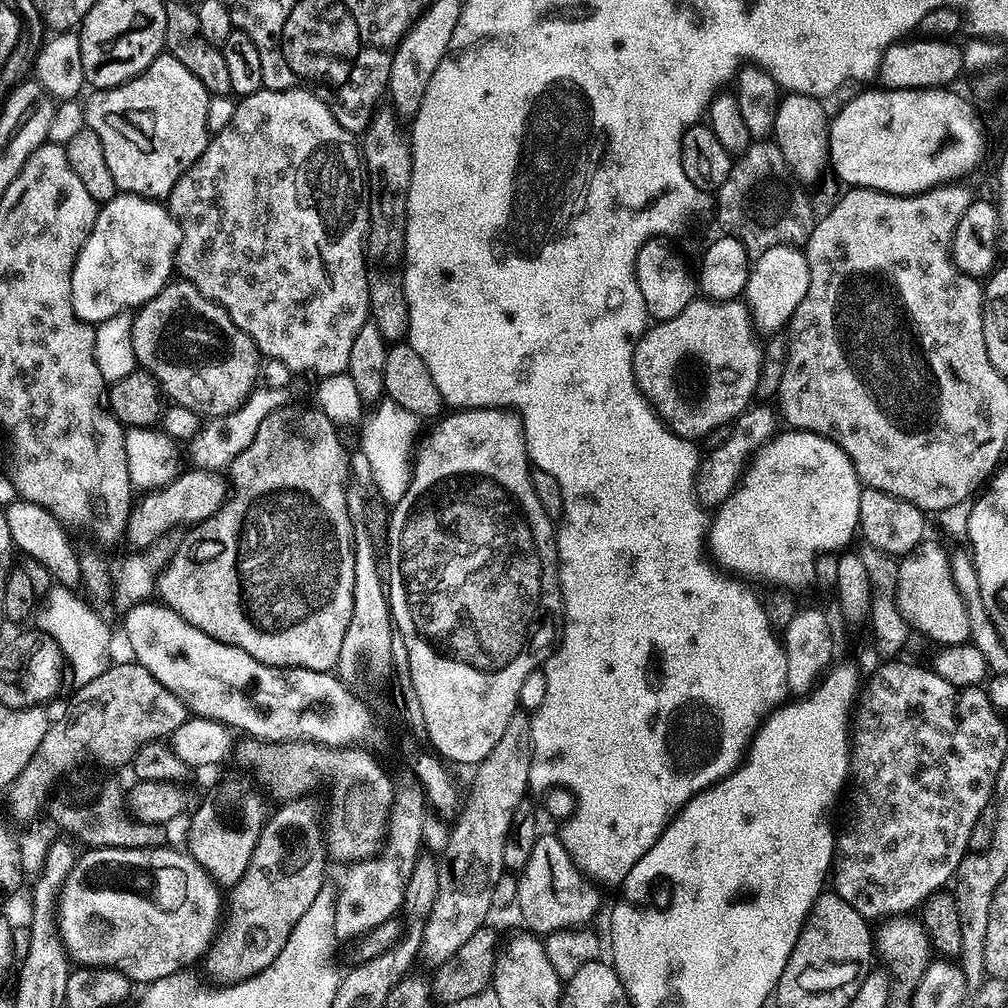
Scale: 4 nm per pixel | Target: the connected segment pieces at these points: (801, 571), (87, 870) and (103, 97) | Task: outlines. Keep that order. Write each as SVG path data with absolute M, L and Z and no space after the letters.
M781 431L757 453L730 498L715 509L711 549L713 546L715 554L735 573L757 572L762 579L772 580L783 589L790 584L804 584L808 576L816 576L816 557L820 553L839 553L851 545L848 543L852 535L857 535L861 487L850 458L833 440L813 432Z
M161 846L159 848L93 848L85 851L79 857L74 870L68 875L68 881L64 884L63 891L60 892L60 907L58 909L58 919L60 922L60 936L64 939L64 946L68 949L69 957L77 965L87 966L89 968L113 968L122 974L126 974L129 980L139 982L141 985L147 986L153 982L164 980L170 974L182 972L193 967L192 963L203 961L208 954L208 949L218 936L218 929L221 927L222 916L220 920L220 892L212 875L206 870L202 870L202 866L198 866L198 862L194 857L188 855L187 851L176 848L168 848L169 846Z
M161 54L130 82L91 94L84 107L86 127L102 138L106 166L117 189L148 200L166 198L178 178L206 150L210 139L210 93L178 58Z

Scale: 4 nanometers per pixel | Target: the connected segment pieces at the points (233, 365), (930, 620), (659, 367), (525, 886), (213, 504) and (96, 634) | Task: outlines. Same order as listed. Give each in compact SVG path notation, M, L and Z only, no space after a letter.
M176 278L165 284L154 301L168 304L168 316L160 316L164 320L164 332L152 336L149 346L148 308L143 304L132 316L137 365L156 380L161 393L171 403L186 406L186 410L194 410L201 418L225 416L240 407L257 387L256 375L262 363L253 340L234 326L224 307L203 296L187 280Z
M925 538L913 552L899 561L896 576L894 603L902 620L924 636L929 636L936 646L969 643L970 621L966 603L951 573L950 552L936 540Z
M693 298L682 314L653 323L637 342L632 355L636 385L657 416L672 431L690 441L695 441L696 436L711 437L716 428L739 420L753 403L764 370L765 351L765 345L756 334L758 328L753 321L752 310L743 299Z
M556 834L536 837L530 862L519 873L518 881L515 907L520 908L520 916L528 927L525 929L536 934L591 925L600 908L600 892L596 889L599 887L580 871Z
M203 468L187 471L181 471L169 484L145 491L141 495L144 497L141 500L139 497L133 503L126 527L126 537L136 547L133 549L148 550L146 548L158 543L171 528L183 529L185 526L201 524L222 507L226 499L225 477L219 471L205 472Z
M54 586L43 597L42 607L35 613L35 627L45 632L56 644L65 665L72 667L73 685L94 682L98 674L110 667L108 660L108 624L84 600L79 600L68 588Z

